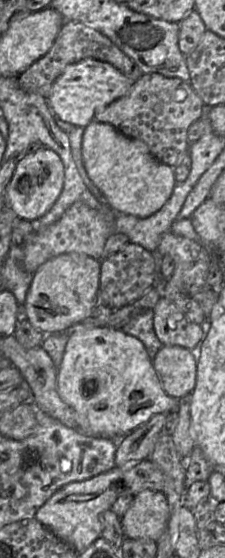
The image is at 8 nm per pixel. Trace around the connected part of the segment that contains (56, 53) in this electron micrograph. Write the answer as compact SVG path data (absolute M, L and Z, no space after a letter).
M65 21L50 50L19 75L19 86L27 93L39 94L48 99L55 80L62 74L66 66L85 58L107 62L132 81L137 81L143 75L135 62L107 36L77 21Z

